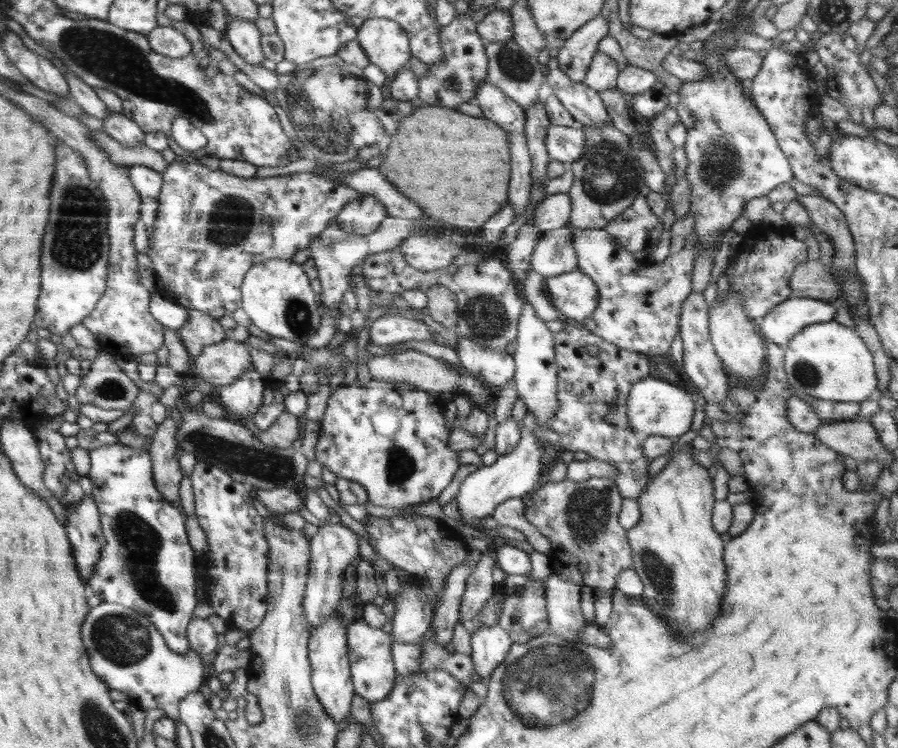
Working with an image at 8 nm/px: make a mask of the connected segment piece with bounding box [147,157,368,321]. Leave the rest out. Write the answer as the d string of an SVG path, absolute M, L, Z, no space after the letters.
M188 157L172 162L164 172L159 195L157 226L150 235L148 257L155 268L160 295L182 307L202 311L217 321L241 307L241 284L251 267L266 260L292 260L298 250L309 248L314 238L326 229L346 203L364 199L364 192L332 181L326 175L302 172L266 178L244 178L220 169L210 170Z

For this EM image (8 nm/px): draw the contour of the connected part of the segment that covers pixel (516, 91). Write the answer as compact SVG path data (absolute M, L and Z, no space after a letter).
M510 40L506 44L502 42L485 42L485 53L488 57L487 79L504 91L516 104L524 110L534 106L539 100L538 91L541 90L542 80L545 80L547 69L542 67L537 57L524 52L518 43Z

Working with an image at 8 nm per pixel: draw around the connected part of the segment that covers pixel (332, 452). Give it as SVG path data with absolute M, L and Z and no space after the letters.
M356 380L347 386L339 386L329 396L322 416L315 446L316 460L338 478L362 484L368 502L402 509L404 517L416 516L412 509L431 499L438 500L440 493L455 478L456 471L462 468L458 463L458 453L448 447L452 427L446 425L440 398L440 395L405 382L371 380L360 383Z

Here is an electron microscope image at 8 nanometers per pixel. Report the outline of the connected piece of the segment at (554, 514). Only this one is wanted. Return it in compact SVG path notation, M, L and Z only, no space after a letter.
M601 477L578 484L543 482L532 492L532 503L525 507L525 516L551 543L550 575L558 573L580 588L615 588L616 577L633 562L627 530L618 522L623 499L613 478Z

